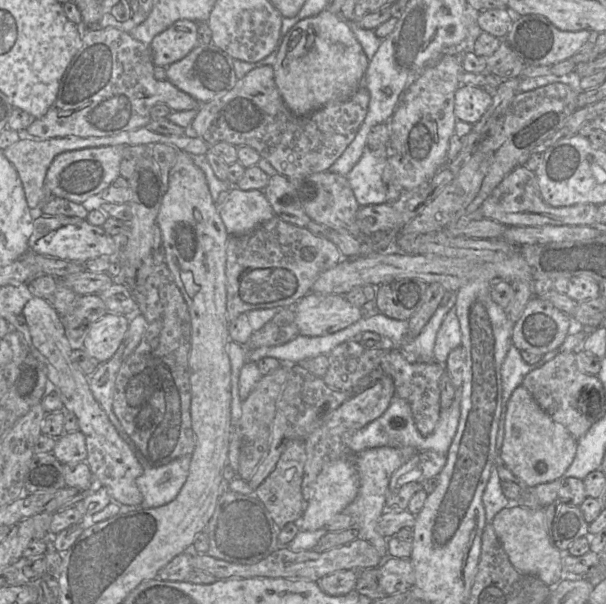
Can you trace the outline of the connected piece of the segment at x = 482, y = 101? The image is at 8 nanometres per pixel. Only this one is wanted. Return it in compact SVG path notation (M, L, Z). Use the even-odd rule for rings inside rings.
M460 85L454 96L454 114L458 120L475 124L492 103L492 97L473 85Z

